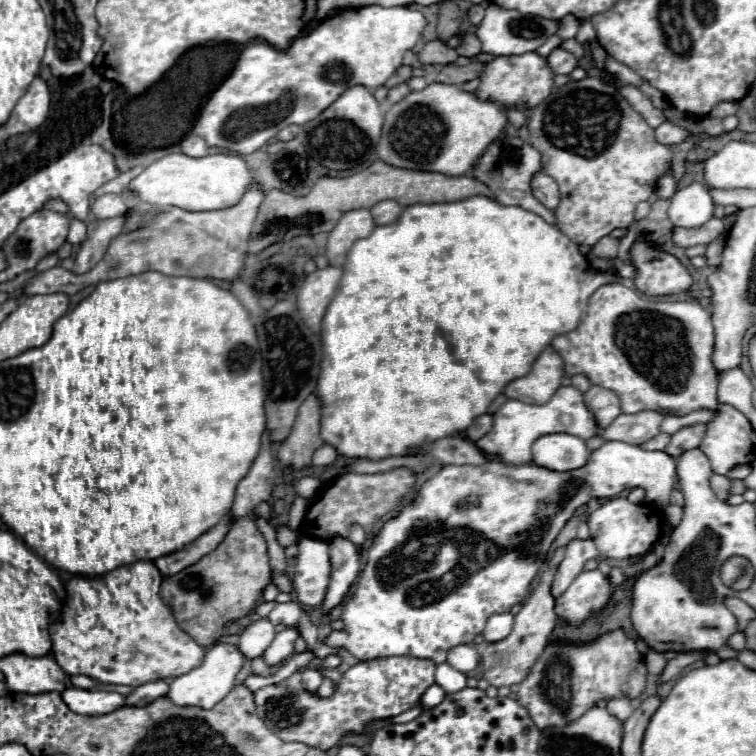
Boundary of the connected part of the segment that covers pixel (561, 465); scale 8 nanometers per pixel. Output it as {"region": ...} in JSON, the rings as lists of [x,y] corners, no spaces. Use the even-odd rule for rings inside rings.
{"region":[[[546,434],[534,442],[532,454],[536,466],[554,472],[568,472],[582,468],[590,458],[586,442],[572,434]]]}

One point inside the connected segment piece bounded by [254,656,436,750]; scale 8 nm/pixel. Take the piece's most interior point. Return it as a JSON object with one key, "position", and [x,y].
{"position":[378,689]}

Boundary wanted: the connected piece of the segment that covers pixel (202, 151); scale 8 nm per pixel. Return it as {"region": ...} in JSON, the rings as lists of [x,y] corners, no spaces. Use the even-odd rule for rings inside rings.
{"region":[[[190,134],[190,136],[186,136],[186,140],[182,140],[180,152],[186,156],[192,156],[192,158],[200,158],[200,156],[208,154],[208,146],[200,136]]]}

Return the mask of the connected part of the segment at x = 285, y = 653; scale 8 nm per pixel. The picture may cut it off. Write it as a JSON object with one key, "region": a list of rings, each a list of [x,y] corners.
{"region":[[[286,628],[286,630],[278,632],[274,642],[268,646],[268,650],[262,656],[264,662],[268,666],[278,666],[278,664],[286,662],[294,654],[294,640],[296,638],[298,638],[298,630],[294,630],[294,628]]]}

